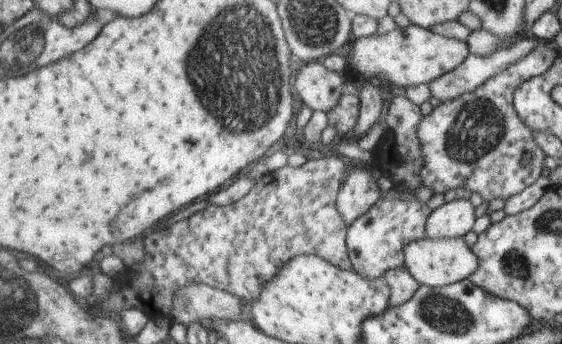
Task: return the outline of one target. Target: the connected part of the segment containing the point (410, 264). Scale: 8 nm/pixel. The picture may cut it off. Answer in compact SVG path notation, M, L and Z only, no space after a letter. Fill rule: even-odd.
M428 238L415 240L404 248L404 266L411 276L429 288L441 288L468 279L478 267L478 258L465 239L461 238Z

